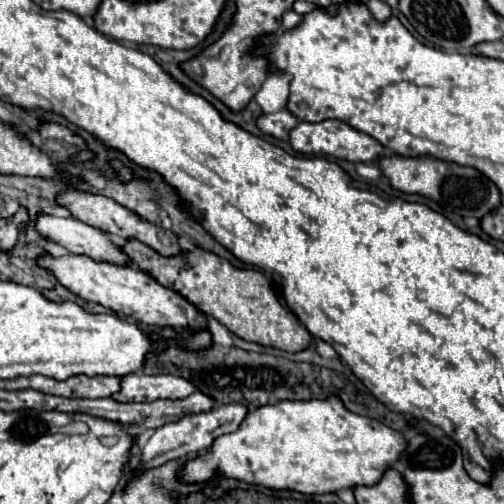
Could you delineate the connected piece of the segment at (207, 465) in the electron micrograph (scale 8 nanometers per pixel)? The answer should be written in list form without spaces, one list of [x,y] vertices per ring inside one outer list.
[[[337,397],[325,401],[281,401],[251,411],[235,433],[215,439],[211,453],[199,453],[181,469],[181,479],[201,483],[213,471],[269,489],[289,489],[305,495],[337,493],[361,485],[373,487],[405,451],[405,437],[377,419],[355,415]]]

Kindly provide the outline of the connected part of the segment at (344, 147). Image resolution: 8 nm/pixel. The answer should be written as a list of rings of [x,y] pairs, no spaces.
[[[327,119],[327,121],[321,121],[321,123],[299,123],[291,131],[291,147],[297,153],[303,153],[303,155],[325,153],[325,155],[345,159],[345,161],[351,161],[351,163],[377,163],[385,155],[381,143],[377,143],[367,133],[361,133],[361,131],[353,129],[351,125],[347,125],[345,121],[337,121],[337,119]]]

